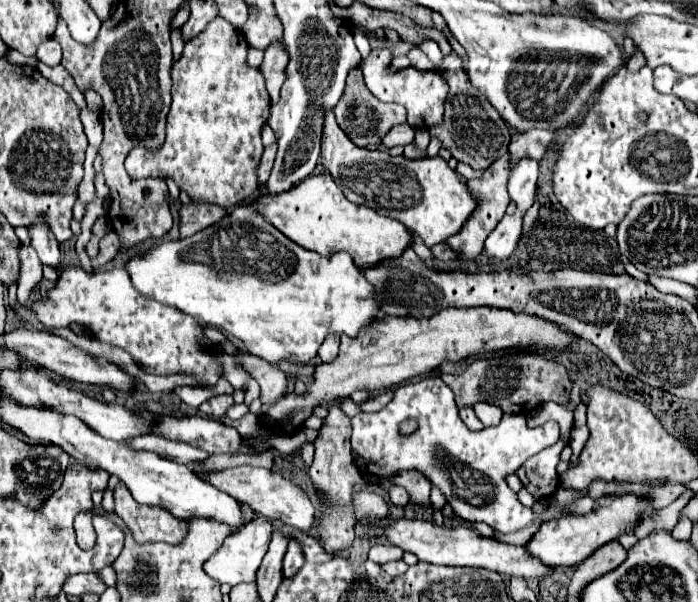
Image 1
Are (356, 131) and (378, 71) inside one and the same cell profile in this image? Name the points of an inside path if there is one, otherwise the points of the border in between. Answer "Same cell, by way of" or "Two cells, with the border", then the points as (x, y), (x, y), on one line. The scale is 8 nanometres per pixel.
Two cells, with the border (360, 66), (367, 89), (383, 103), (402, 105), (406, 109), (406, 122)

